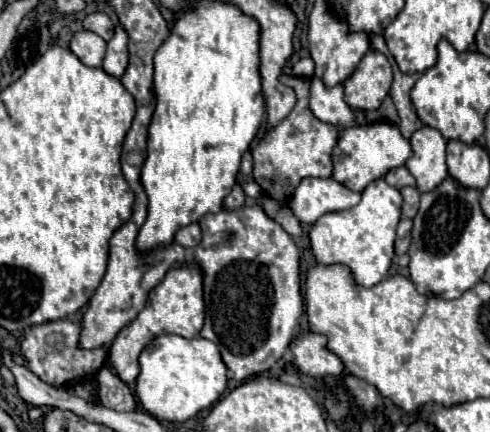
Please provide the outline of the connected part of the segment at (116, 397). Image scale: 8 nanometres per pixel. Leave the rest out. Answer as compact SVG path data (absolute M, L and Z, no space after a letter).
M101 368L97 374L97 380L101 384L99 400L105 408L111 410L135 410L135 398L125 382L121 382L109 368Z

